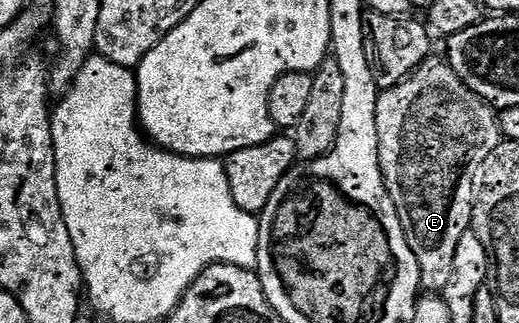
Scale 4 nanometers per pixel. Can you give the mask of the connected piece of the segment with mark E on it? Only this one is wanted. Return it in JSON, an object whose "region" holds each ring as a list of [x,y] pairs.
{"region":[[[430,56],[410,78],[405,78],[395,88],[378,93],[377,135],[385,186],[411,244],[411,252],[415,252],[415,260],[419,260],[422,291],[440,295],[451,280],[459,240],[470,233],[473,224],[475,183],[481,165],[503,141],[498,115],[494,107],[459,80],[444,57]]]}

